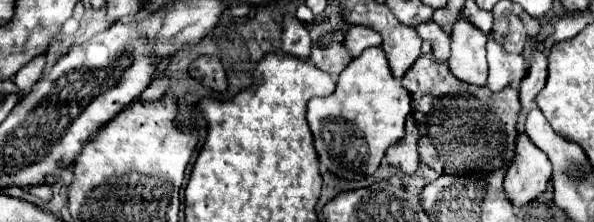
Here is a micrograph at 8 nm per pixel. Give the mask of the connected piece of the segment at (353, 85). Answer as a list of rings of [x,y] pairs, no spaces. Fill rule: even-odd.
[[[380,47],[366,49],[342,71],[336,91],[330,97],[308,101],[306,121],[312,131],[318,161],[326,171],[342,179],[374,175],[386,149],[404,139],[404,121],[410,111],[410,95],[400,79],[392,77],[384,51]]]

